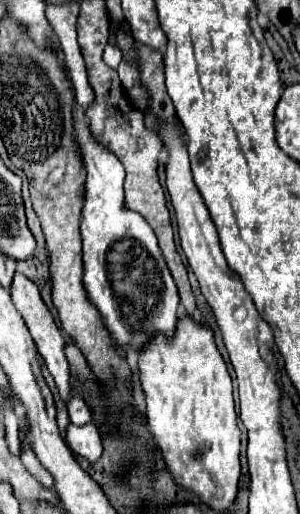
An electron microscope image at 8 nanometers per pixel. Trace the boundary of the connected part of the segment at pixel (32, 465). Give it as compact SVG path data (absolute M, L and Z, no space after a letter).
M25 450L23 454L21 454L21 462L25 464L25 468L43 484L43 486L47 486L47 488L53 488L53 476L41 466L41 462L37 460L37 456L35 456L35 452L33 450Z

